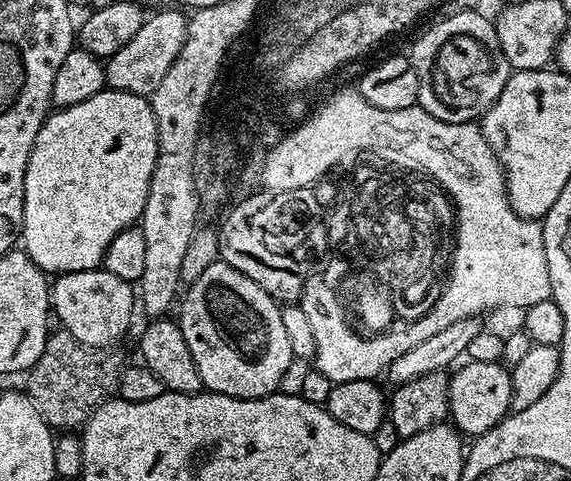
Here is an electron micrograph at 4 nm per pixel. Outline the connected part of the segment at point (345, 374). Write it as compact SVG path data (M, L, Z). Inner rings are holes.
M356 88L337 89L332 95L336 102L352 102L352 106L344 106L344 110L348 110L348 118L356 118L356 122L348 122L348 126L344 126L344 146L376 150L376 154L384 154L384 158L392 158L392 161L399 162L400 166L424 167L436 174L440 181L446 182L449 189L453 189L457 202L460 202L460 250L454 263L455 271L448 275L441 302L431 316L414 320L409 326L403 322L398 323L400 330L390 326L373 336L375 342L366 343L362 335L352 334L352 331L348 330L342 320L337 298L332 298L332 290L328 290L328 286L304 286L298 305L302 308L302 312L306 312L306 320L314 336L316 345L314 369L322 372L322 376L326 376L334 384L346 381L373 381L379 379L379 374L380 377L385 375L388 366L394 364L398 356L413 350L429 336L435 336L436 333L450 328L450 324L458 324L458 320L483 315L483 310L496 310L499 306L527 308L551 295L550 272L546 268L544 255L543 225L535 218L524 218L512 210L508 189L504 183L504 170L500 166L500 161L494 156L490 144L486 144L486 138L476 122L450 124L446 120L438 120L430 116L430 112L423 110L419 104L397 110L374 108L374 104L365 100Z

